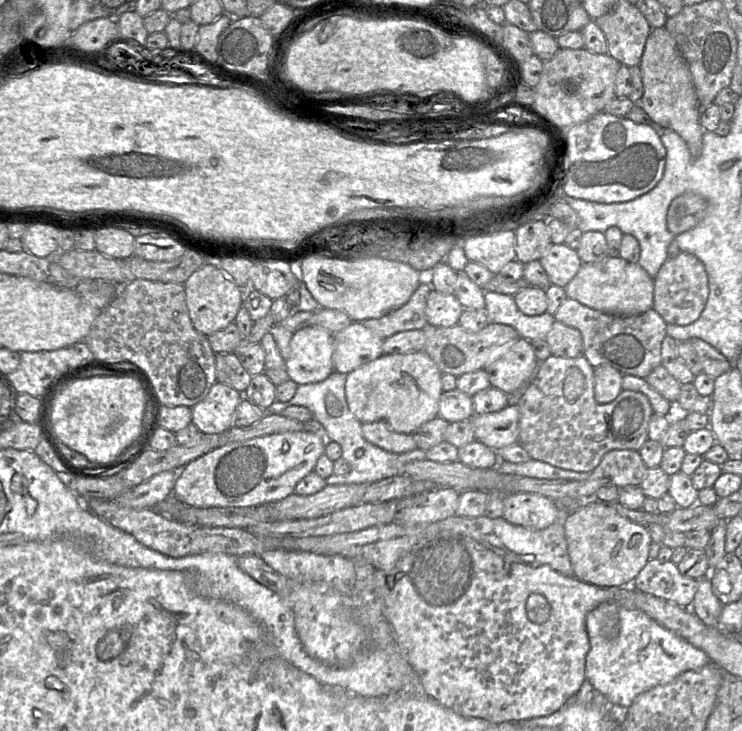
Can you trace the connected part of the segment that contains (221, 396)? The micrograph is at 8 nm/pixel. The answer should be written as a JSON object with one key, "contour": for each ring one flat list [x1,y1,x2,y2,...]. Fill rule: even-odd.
{"contour":[[215,382,206,397,191,407,192,423,203,434,222,433,234,426,236,409,244,394]]}

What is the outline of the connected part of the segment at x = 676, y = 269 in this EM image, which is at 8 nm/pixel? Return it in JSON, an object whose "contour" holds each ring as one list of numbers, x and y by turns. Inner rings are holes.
{"contour":[[687,252,667,259,654,278,653,309,667,324,689,325,702,314,709,296,708,275,704,264]]}

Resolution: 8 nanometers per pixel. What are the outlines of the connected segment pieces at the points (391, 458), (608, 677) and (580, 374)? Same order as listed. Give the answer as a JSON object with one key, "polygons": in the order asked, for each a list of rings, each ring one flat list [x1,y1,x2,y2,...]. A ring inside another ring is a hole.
{"polygons":[[[333,371,326,379,320,382,300,384,289,401,280,402,275,400,271,405,271,410,267,412,281,414,285,408,292,405,307,407,312,412,313,419,320,422,324,427,326,440,335,441,341,446,341,457,349,464,350,471,346,475,332,473,325,479,326,484,370,484,387,477,404,475,403,469,407,463,427,459,426,451,420,448,405,453,391,453,365,440,361,430,362,423,349,410,346,401,346,377,347,374,345,373]],[[602,603,586,616,590,649,585,661,585,679,609,702,628,708,643,692,664,685,684,672,710,662,707,654,664,628,644,612]],[[550,355,539,361,531,382,522,390,517,405,520,412,518,443,531,459,577,472,591,473,612,450,639,451,648,440,648,427,654,414,648,397,637,391,622,390,615,400,600,404,594,397,594,369,584,355,565,358]]]}

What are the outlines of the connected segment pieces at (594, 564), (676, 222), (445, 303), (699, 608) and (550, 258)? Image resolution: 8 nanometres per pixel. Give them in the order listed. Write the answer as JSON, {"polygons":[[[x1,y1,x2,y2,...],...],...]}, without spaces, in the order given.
{"polygons":[[[587,500,581,508,567,517,565,537,574,578,598,587,630,586,649,561,649,549,653,543,646,526,631,522,619,515,612,506,596,500]],[[686,192,676,197,667,212,667,228,677,236,697,226,706,215,707,201,699,194]],[[431,289,426,302,425,314,430,326,449,327,458,324,464,307,454,294]],[[708,577,698,580,698,589,691,605,692,612,707,626,720,628,723,605,714,595]],[[552,244,539,260,551,284,564,288,579,271,582,261,566,244]]]}

